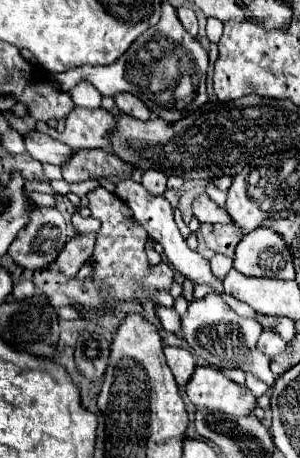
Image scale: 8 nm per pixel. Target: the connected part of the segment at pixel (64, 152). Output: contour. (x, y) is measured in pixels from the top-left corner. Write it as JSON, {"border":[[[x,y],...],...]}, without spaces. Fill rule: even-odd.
{"border":[[[37,129],[25,133],[25,135],[23,135],[23,141],[25,141],[25,145],[27,145],[29,155],[31,155],[33,159],[41,161],[41,163],[63,165],[63,163],[71,157],[71,153],[73,153],[71,147],[59,143],[57,139],[49,137],[47,133],[41,133],[41,131],[37,131]]]}

